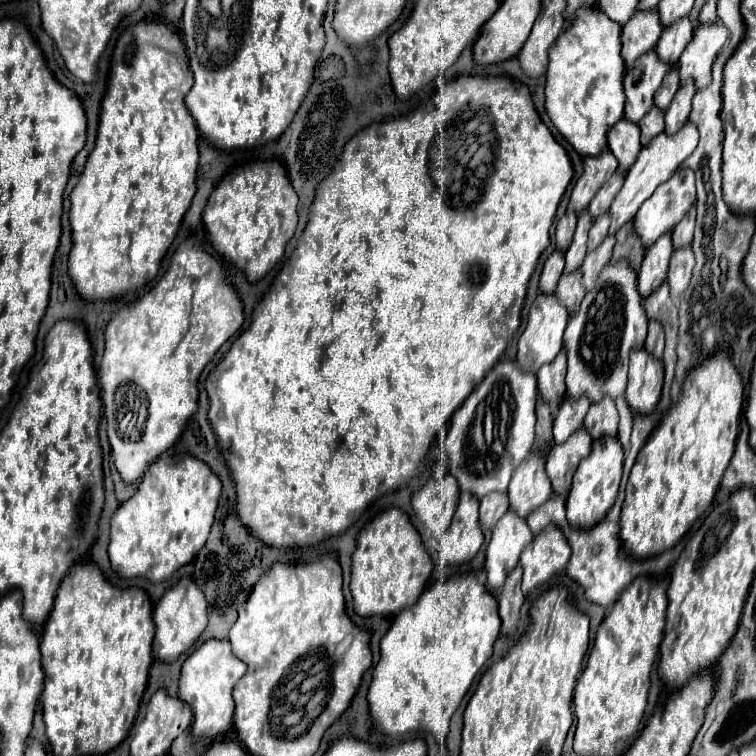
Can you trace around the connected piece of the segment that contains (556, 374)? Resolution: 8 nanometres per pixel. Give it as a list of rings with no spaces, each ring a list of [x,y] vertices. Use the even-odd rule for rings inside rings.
[[[566,349],[558,353],[558,357],[544,365],[538,373],[538,391],[546,403],[556,403],[566,395],[566,385],[564,385],[564,375],[566,375]]]

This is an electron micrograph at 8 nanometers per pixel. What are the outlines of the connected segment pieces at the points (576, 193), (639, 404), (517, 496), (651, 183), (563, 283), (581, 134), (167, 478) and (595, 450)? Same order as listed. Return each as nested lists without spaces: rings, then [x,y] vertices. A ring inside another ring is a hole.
[[[604,149],[598,157],[584,157],[584,173],[576,181],[568,207],[574,211],[582,211],[588,207],[594,193],[602,187],[604,181],[618,169],[616,157]]]
[[[632,349],[626,387],[626,401],[630,409],[648,415],[660,399],[662,381],[664,381],[662,361],[646,353],[646,349]]]
[[[538,449],[532,451],[512,473],[512,481],[508,485],[510,509],[518,513],[518,517],[528,517],[546,503],[550,495],[552,487],[544,471],[544,449]]]
[[[686,121],[686,125],[678,133],[674,133],[674,135],[660,133],[648,145],[642,147],[636,163],[630,167],[624,185],[618,191],[618,195],[616,195],[616,199],[614,199],[612,207],[610,207],[610,217],[612,217],[610,235],[614,235],[624,223],[634,219],[636,211],[640,209],[640,205],[656,191],[656,187],[660,187],[664,181],[668,181],[668,177],[672,177],[672,173],[680,167],[680,163],[688,155],[692,155],[696,145],[698,145],[698,127],[692,121]]]
[[[576,269],[574,273],[562,273],[558,287],[556,287],[556,297],[558,301],[562,301],[562,305],[568,307],[568,311],[576,311],[582,297],[584,297],[584,287],[582,287],[582,275],[580,269]]]
[[[578,9],[576,19],[570,29],[566,29],[548,53],[548,69],[546,69],[546,113],[554,127],[562,133],[562,137],[580,153],[580,155],[598,155],[606,147],[608,129],[624,117],[624,91],[622,77],[626,73],[626,63],[620,55],[620,25],[614,25],[600,9]]]
[[[184,455],[174,465],[168,465],[166,461],[154,461],[148,467],[148,473],[138,485],[134,497],[122,503],[112,517],[110,547],[108,547],[112,569],[120,577],[146,577],[154,583],[168,579],[182,565],[190,563],[196,557],[198,549],[202,549],[202,545],[206,543],[210,535],[210,527],[214,523],[214,513],[218,507],[220,493],[222,493],[222,483],[218,475],[214,475],[204,461],[192,455]]]
[[[600,437],[592,443],[592,453],[580,461],[574,473],[572,489],[566,501],[566,519],[572,527],[590,529],[610,511],[610,505],[614,505],[620,487],[622,461],[624,461],[624,453],[616,437]]]

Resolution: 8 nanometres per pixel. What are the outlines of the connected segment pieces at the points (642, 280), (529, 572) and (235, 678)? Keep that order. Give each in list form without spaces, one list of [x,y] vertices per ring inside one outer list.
[[[664,233],[654,245],[650,245],[650,249],[646,249],[642,267],[638,271],[638,291],[642,297],[648,297],[666,279],[672,251],[674,247],[670,233]]]
[[[546,525],[534,541],[522,551],[520,565],[524,569],[522,591],[528,593],[534,587],[548,581],[554,573],[560,573],[570,559],[570,545],[556,525]]]
[[[206,641],[202,643],[182,665],[180,675],[180,699],[194,711],[192,735],[216,737],[228,731],[234,715],[232,689],[246,675],[246,665],[232,653],[230,641]]]

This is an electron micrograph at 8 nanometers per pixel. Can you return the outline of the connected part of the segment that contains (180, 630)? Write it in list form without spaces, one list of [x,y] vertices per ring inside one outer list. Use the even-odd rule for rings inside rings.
[[[182,577],[174,587],[170,587],[162,599],[156,603],[154,609],[154,625],[156,625],[156,635],[154,635],[154,657],[162,661],[176,661],[182,653],[186,653],[194,641],[202,635],[202,631],[208,625],[208,613],[206,613],[206,597],[202,589],[194,583],[190,577]]]

